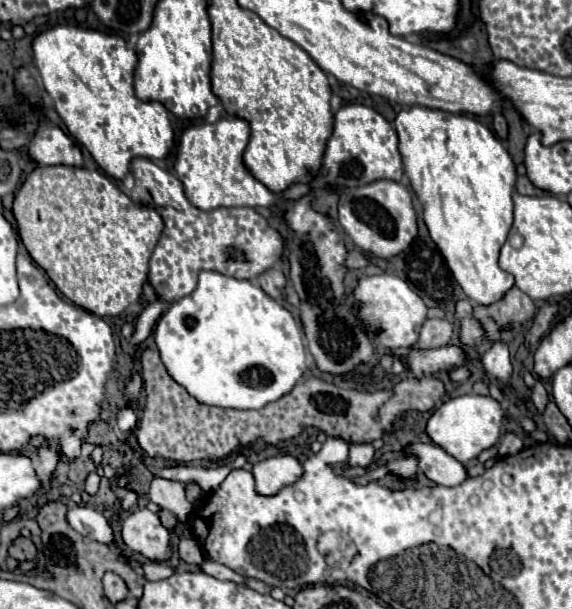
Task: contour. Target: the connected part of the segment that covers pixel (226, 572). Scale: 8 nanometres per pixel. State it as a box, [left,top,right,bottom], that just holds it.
[201,559,245,583]

